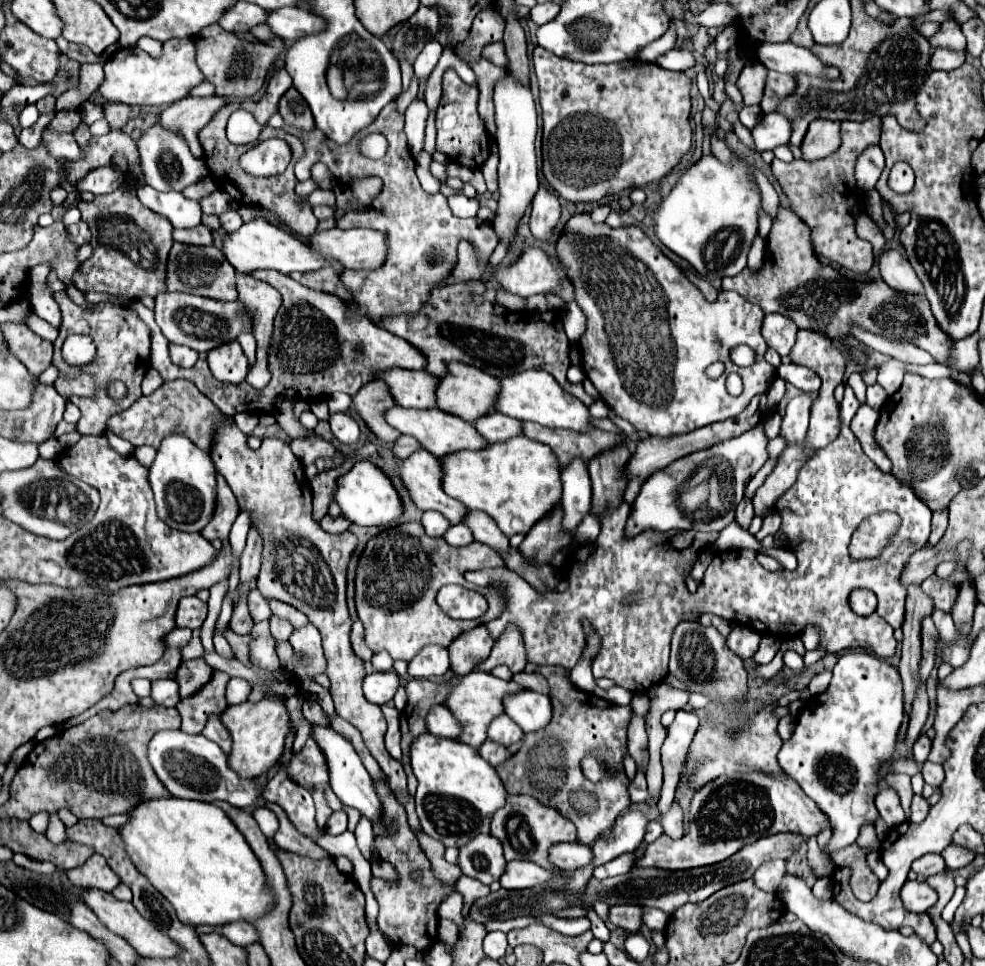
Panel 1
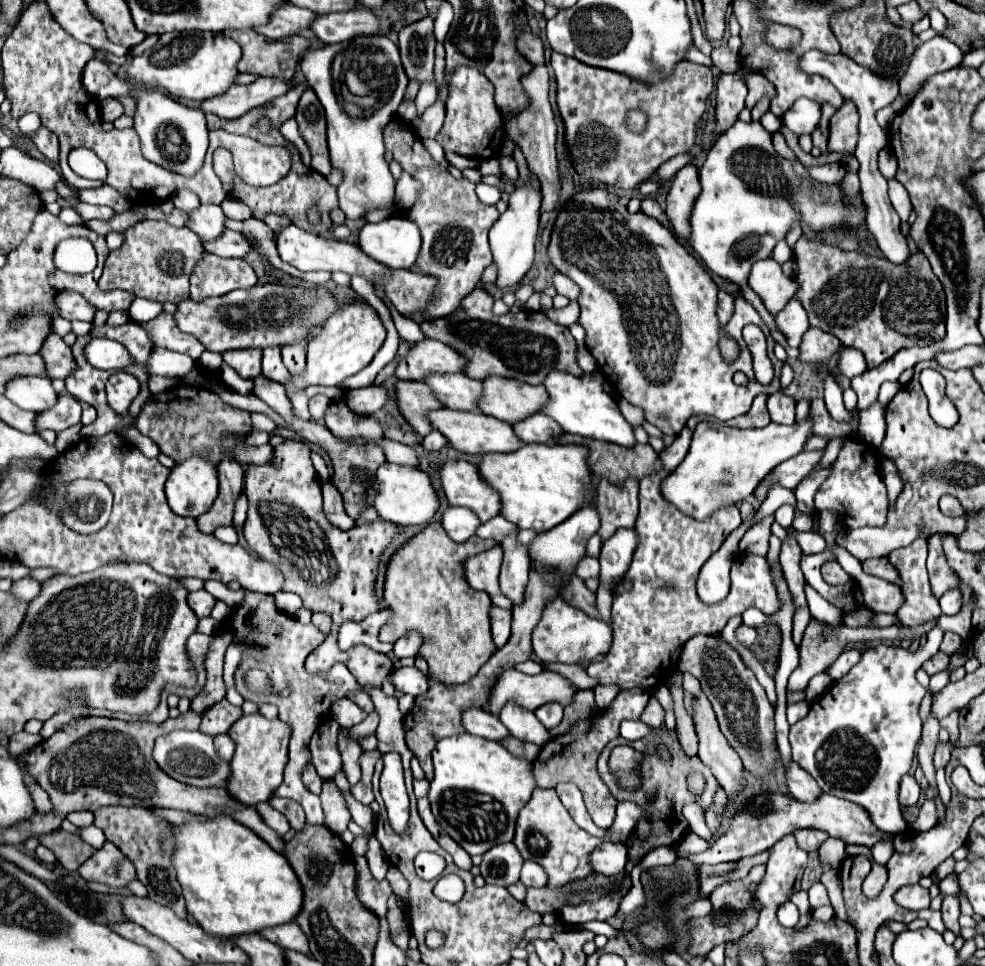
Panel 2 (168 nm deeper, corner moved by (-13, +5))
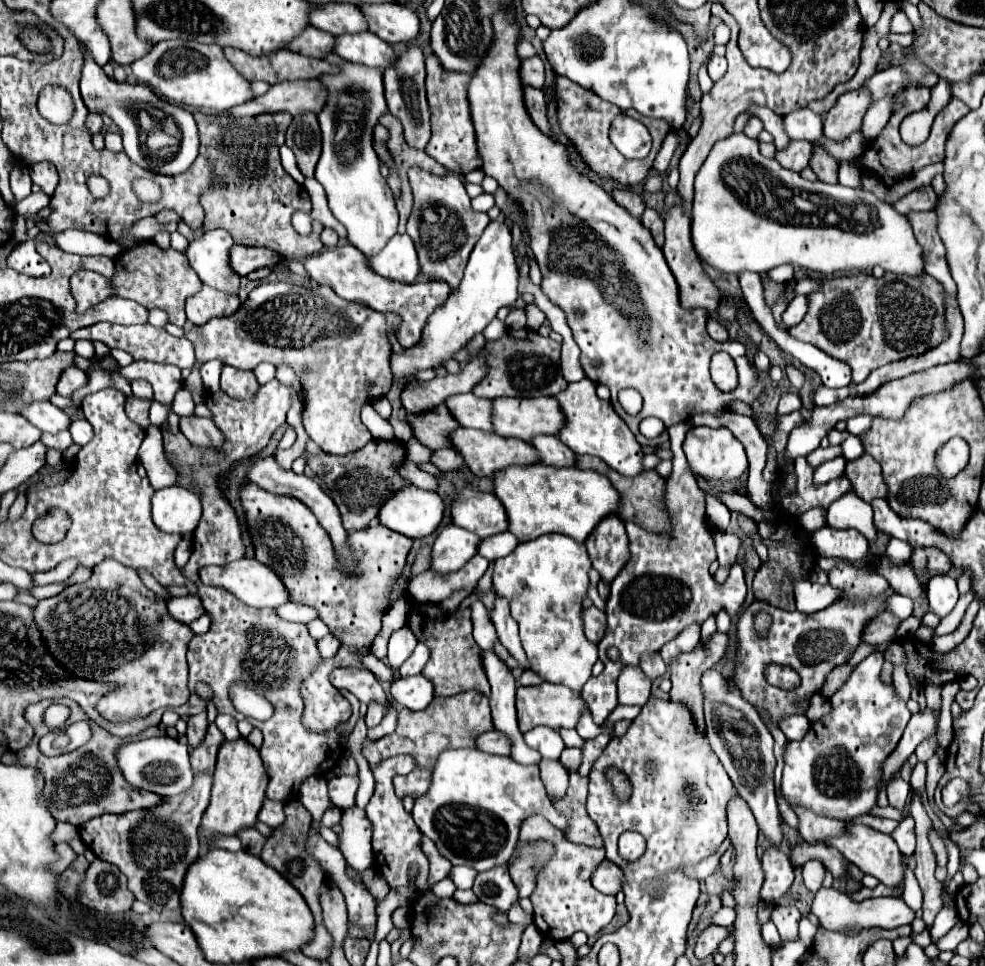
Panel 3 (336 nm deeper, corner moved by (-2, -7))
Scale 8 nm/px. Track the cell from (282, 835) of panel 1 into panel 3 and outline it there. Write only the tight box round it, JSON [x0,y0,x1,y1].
[257,800,285,828]

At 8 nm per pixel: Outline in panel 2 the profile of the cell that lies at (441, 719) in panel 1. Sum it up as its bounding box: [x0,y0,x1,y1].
[462,708,510,742]

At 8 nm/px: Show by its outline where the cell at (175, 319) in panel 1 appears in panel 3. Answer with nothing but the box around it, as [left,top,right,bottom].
[185,282,399,456]

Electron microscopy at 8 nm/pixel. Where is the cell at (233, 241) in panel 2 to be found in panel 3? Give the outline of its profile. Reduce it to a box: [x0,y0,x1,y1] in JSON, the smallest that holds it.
[229,244,277,276]

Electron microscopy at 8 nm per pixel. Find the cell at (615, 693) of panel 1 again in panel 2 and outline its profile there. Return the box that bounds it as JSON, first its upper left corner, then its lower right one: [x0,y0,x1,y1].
[594,686,620,708]

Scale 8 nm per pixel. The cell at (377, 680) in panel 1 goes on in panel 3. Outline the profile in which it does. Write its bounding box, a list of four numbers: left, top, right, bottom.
[391,676,433,710]

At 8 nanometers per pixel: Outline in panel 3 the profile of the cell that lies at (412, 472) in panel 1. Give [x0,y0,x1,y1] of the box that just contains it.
[451,488,507,538]

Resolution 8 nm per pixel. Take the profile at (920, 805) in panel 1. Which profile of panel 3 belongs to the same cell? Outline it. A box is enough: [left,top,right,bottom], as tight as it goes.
[891,816,915,856]

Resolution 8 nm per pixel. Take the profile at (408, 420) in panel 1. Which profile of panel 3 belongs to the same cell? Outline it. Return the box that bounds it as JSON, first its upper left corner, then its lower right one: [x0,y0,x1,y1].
[449,428,535,476]

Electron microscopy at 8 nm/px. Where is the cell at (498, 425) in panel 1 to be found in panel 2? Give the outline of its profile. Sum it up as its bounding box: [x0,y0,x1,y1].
[514,414,562,444]

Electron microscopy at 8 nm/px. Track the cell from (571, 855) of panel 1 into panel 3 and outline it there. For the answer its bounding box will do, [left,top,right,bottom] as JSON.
[591,858,623,894]

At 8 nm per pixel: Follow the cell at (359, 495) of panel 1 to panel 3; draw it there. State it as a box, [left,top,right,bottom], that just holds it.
[379,484,445,538]

